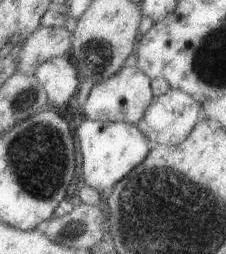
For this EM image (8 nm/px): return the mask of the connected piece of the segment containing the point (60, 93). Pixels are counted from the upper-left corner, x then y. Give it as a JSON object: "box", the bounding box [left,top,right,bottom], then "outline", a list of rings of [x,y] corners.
{"box":[34,55,82,105],"outline":[[[69,55],[45,61],[34,69],[35,76],[44,86],[47,98],[53,104],[64,105],[75,99],[82,79],[77,65]]]}

